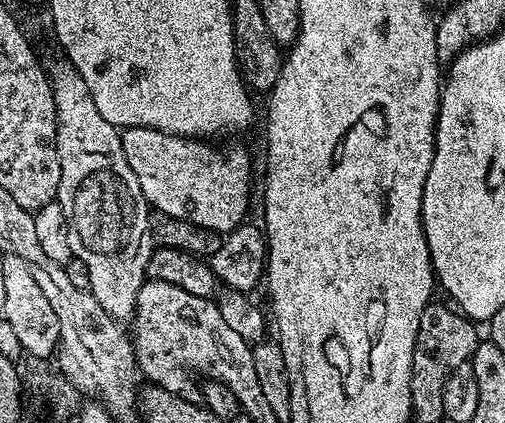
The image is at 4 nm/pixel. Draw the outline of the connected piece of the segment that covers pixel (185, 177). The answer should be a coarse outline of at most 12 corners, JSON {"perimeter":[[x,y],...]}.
{"perimeter":[[127,126],[157,213],[220,235],[247,221],[250,158]]}

